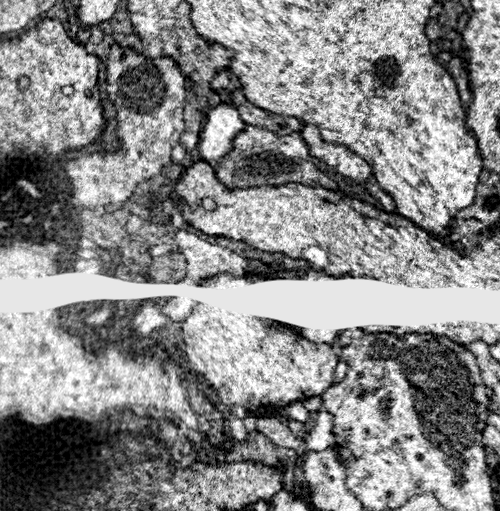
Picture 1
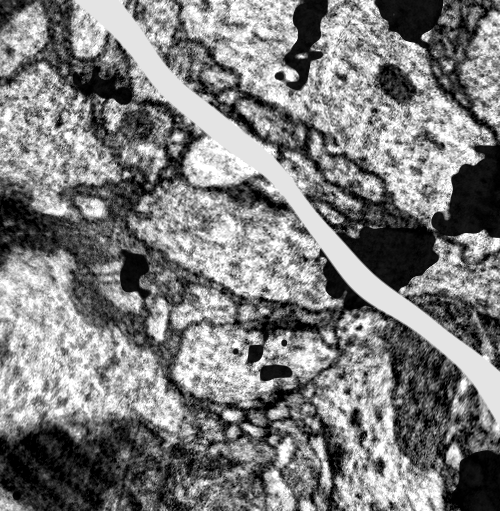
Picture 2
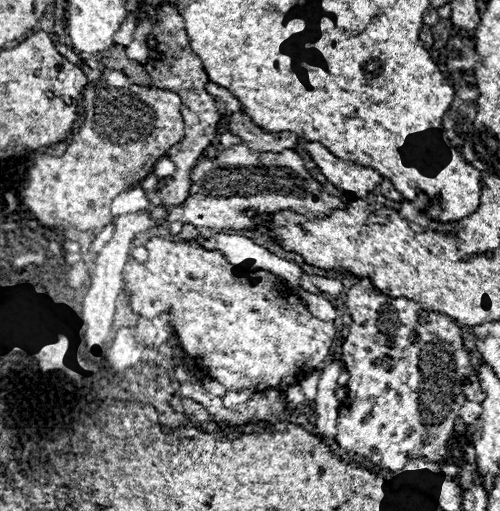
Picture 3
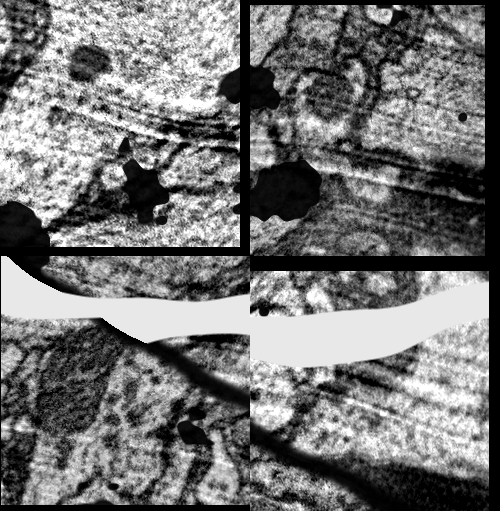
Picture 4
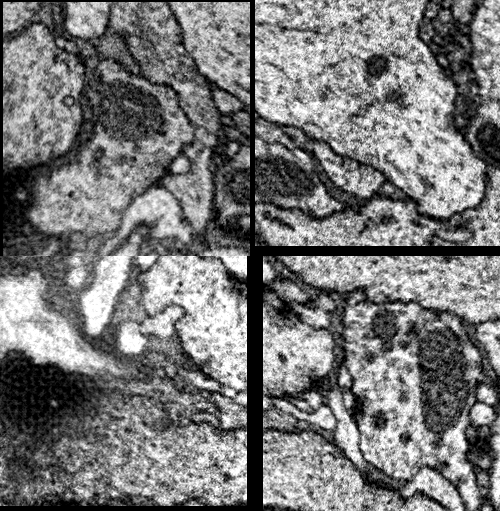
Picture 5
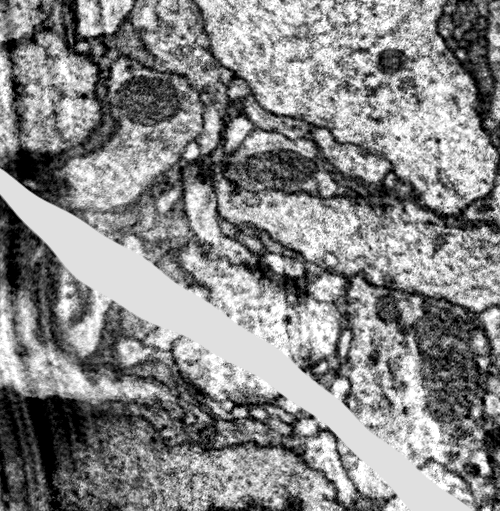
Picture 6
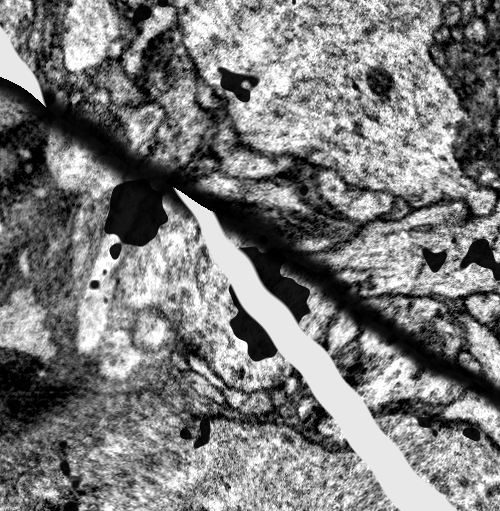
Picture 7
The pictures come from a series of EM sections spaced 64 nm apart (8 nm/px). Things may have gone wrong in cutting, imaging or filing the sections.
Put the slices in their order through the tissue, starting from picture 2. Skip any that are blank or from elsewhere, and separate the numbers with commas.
2, 4, 1, 6, 5, 3, 7

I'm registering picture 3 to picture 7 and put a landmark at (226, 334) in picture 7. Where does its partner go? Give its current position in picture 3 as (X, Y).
(230, 337)

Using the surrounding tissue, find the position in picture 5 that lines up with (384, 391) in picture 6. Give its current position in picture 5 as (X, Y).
(385, 404)

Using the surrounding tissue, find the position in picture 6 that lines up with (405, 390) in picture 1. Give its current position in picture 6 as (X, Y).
(413, 358)

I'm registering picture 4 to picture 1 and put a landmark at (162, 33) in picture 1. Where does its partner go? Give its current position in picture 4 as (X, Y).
(313, 46)

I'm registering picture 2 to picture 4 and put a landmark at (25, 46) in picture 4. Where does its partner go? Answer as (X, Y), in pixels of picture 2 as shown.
(452, 76)

